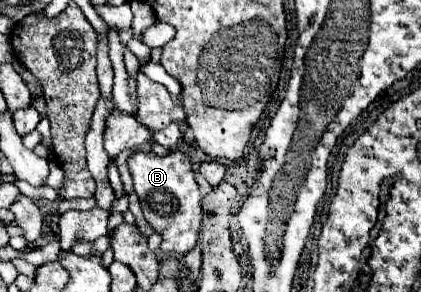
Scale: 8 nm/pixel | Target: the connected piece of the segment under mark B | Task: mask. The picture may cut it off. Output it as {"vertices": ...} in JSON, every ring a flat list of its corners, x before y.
{"vertices":[[153,151,135,153,129,157,129,171,133,175,135,193,139,195,147,223,163,235,161,251,185,255,197,243,197,233,203,217,201,193,189,157,181,151,171,151,165,157,159,157]]}

